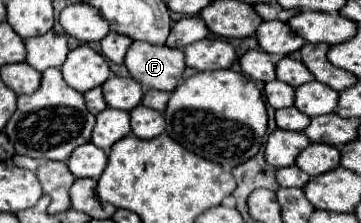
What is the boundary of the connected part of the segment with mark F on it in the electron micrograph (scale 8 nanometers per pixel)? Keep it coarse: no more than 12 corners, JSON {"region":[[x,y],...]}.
{"region":[[134,41],[124,65],[144,89],[172,91],[180,49]]}

